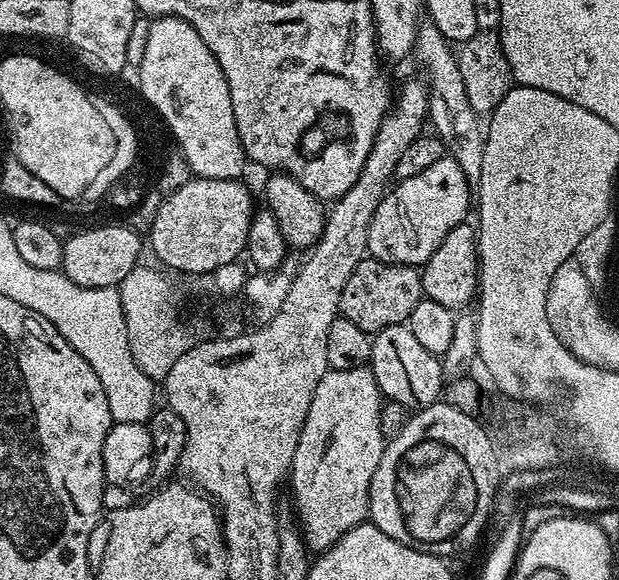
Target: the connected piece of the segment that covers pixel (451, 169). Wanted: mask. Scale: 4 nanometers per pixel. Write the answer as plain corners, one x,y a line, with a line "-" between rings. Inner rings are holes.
444,157
443,159
436,161
433,165
423,169
421,173
417,173
413,177
407,177
400,180
396,184
397,191
390,190
386,194
385,198
381,200
379,209
375,209
375,217
371,221
369,226
369,246
367,248
368,254
372,258
378,259
380,263
404,263
406,267
417,267
418,265
424,265
425,262
431,257
431,253
435,249
439,249
439,245
443,241
443,237
447,237
447,233
451,233
451,229
455,229
455,225
466,222
471,215
471,203
469,207
469,187
471,187
471,181
463,173
463,169
458,163
452,159
452,157

